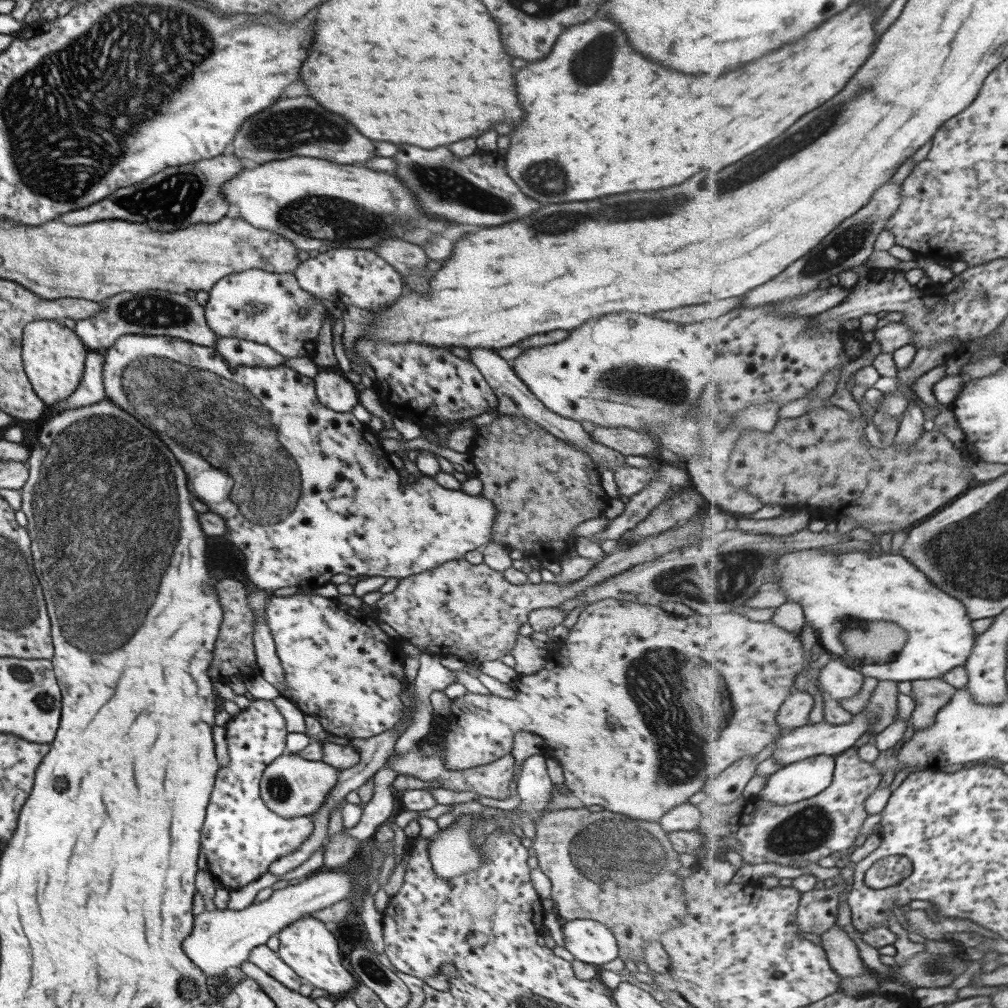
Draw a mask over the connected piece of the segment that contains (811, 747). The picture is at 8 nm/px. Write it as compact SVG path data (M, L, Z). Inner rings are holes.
M866 710L854 715L853 721L841 726L834 726L834 724L828 724L825 720L819 724L812 724L794 730L786 730L778 740L777 749L774 752L774 759L782 763L783 766L792 764L793 762L800 762L810 758L811 756L818 755L830 755L837 756L850 750L856 740L862 738L864 734L870 731L872 724L870 724L870 715Z

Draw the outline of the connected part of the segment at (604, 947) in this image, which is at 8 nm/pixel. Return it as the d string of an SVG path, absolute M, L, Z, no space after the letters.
M569 920L562 928L566 950L586 964L606 964L619 956L617 940L600 921Z

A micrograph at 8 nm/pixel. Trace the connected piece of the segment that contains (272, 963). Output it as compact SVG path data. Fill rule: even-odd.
M260 945L250 951L249 961L267 972L272 978L282 983L286 988L298 991L302 980L290 968L276 952L272 951L267 945Z

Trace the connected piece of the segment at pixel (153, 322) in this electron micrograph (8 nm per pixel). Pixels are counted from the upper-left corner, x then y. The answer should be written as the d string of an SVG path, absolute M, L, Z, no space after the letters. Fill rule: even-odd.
M122 292L102 302L103 310L92 318L76 321L73 331L88 349L110 348L120 336L173 336L212 347L219 336L208 326L205 308L186 294L175 292Z

